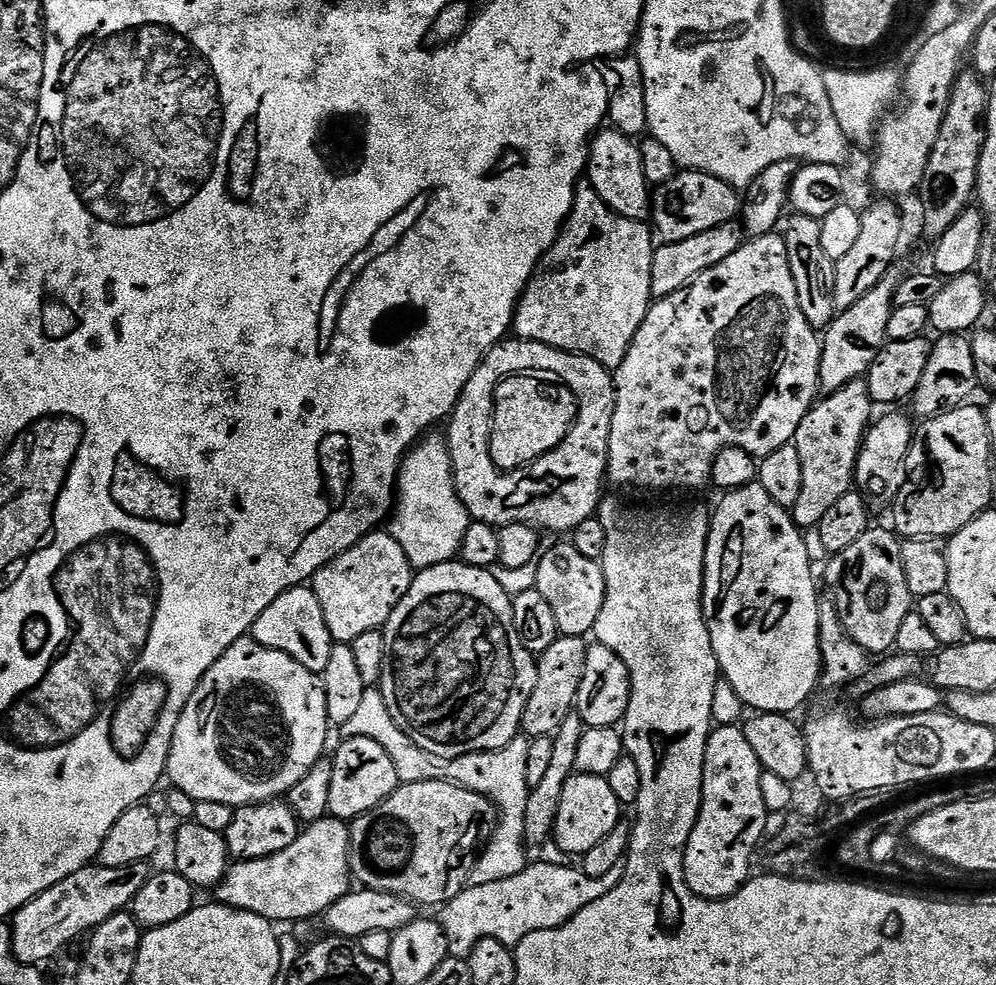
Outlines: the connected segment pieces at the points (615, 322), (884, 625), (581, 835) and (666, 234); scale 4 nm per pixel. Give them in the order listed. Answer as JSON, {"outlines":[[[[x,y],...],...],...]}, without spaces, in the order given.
{"outlines":[[[[581,182],[576,186],[572,213],[568,215],[554,246],[540,260],[535,274],[516,304],[512,332],[519,339],[542,342],[558,350],[577,352],[594,358],[604,368],[614,370],[622,366],[632,345],[634,334],[642,326],[649,308],[654,303],[650,286],[650,266],[654,251],[654,232],[645,221],[622,218],[594,190],[594,186]]],[[[872,526],[858,542],[835,553],[823,569],[845,636],[869,654],[891,653],[896,647],[902,621],[906,614],[914,611],[914,598],[910,586],[906,586],[906,570],[902,566],[901,543],[895,531]]],[[[574,774],[566,782],[566,786],[562,786],[562,802],[558,802],[554,844],[566,855],[582,858],[622,822],[620,812],[622,805],[618,798],[614,798],[614,790],[610,790],[608,779],[603,776]]],[[[677,171],[670,182],[659,185],[652,198],[650,224],[655,235],[665,244],[682,242],[682,238],[694,238],[714,226],[731,224],[741,215],[742,196],[731,184],[722,182],[705,172]]]]}

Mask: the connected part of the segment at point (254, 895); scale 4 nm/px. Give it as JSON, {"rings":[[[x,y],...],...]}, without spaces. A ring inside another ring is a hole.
{"rings":[[[325,818],[311,821],[301,831],[299,838],[290,842],[290,846],[286,846],[286,850],[278,850],[278,854],[270,854],[266,858],[233,863],[222,882],[215,887],[215,899],[230,908],[246,910],[250,914],[258,914],[273,922],[295,922],[323,917],[328,908],[334,906],[334,902],[338,902],[338,898],[342,898],[354,884],[348,861],[349,831],[349,825],[343,820]]]}

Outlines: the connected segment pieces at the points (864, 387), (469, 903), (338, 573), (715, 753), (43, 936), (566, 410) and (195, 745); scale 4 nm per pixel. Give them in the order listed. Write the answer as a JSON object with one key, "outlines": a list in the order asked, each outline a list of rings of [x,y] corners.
{"outlines":[[[[861,378],[817,399],[806,414],[806,418],[802,418],[802,426],[798,426],[794,441],[798,458],[802,458],[802,494],[798,494],[798,502],[794,502],[794,506],[790,509],[792,521],[796,523],[797,528],[807,530],[817,527],[830,510],[830,506],[834,506],[834,502],[838,502],[842,494],[853,491],[859,452],[863,446],[865,433],[874,420],[872,411],[874,405],[868,382],[867,379]]],[[[625,860],[598,879],[590,878],[579,867],[532,862],[513,878],[483,886],[469,885],[450,903],[443,905],[438,914],[446,934],[448,953],[453,959],[467,959],[474,946],[487,937],[514,948],[526,934],[556,929],[572,920],[590,902],[596,902],[614,890],[625,872]]],[[[377,530],[364,536],[350,550],[313,574],[310,587],[322,606],[322,615],[337,644],[350,644],[367,632],[383,629],[390,614],[410,590],[414,569],[391,531]]],[[[722,725],[713,727],[708,735],[702,782],[702,806],[698,822],[691,825],[682,848],[684,880],[696,896],[707,900],[725,900],[748,883],[752,855],[765,839],[770,814],[762,802],[762,769],[758,754],[746,742],[743,727]]],[[[147,863],[117,868],[89,866],[70,874],[70,878],[62,878],[62,882],[26,902],[26,906],[19,908],[11,917],[12,955],[23,964],[44,966],[47,960],[54,959],[79,936],[87,937],[102,922],[106,922],[106,918],[125,911],[131,905],[134,894],[138,894],[148,880],[148,867]]],[[[518,372],[496,387],[492,406],[490,458],[501,472],[527,468],[538,458],[550,454],[570,434],[576,421],[576,395],[566,385],[544,374]]],[[[245,638],[234,642],[234,646],[230,646],[230,650],[226,650],[226,654],[222,654],[222,658],[218,658],[218,662],[210,666],[210,670],[206,670],[206,674],[200,679],[198,690],[194,690],[190,702],[186,702],[186,710],[182,710],[178,718],[178,730],[174,730],[166,776],[169,781],[172,779],[171,787],[190,794],[190,798],[196,801],[226,802],[234,809],[244,808],[248,804],[266,804],[277,798],[287,797],[288,791],[298,786],[298,782],[302,782],[306,774],[310,774],[312,767],[325,755],[324,747],[328,744],[328,731],[330,731],[330,725],[323,679],[317,673],[306,670],[302,662],[294,662],[290,654],[282,654],[282,650],[270,650],[256,640]]]]}

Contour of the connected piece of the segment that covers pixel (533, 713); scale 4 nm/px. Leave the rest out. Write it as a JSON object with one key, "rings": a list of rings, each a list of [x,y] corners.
{"rings":[[[561,636],[549,649],[538,656],[536,662],[536,681],[534,682],[534,694],[530,694],[530,702],[526,702],[526,710],[522,714],[520,723],[523,735],[529,738],[538,736],[555,737],[556,731],[566,722],[568,716],[573,715],[578,698],[578,686],[582,686],[582,674],[586,674],[586,654],[589,641],[582,636]]]}

